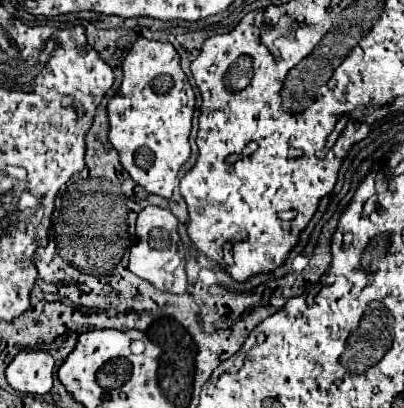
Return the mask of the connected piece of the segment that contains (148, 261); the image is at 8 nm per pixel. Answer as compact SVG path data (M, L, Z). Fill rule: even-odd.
M145 207L137 217L137 243L131 247L129 255L129 269L135 275L169 293L183 293L187 289L185 247L177 233L177 225L179 221L169 209Z

